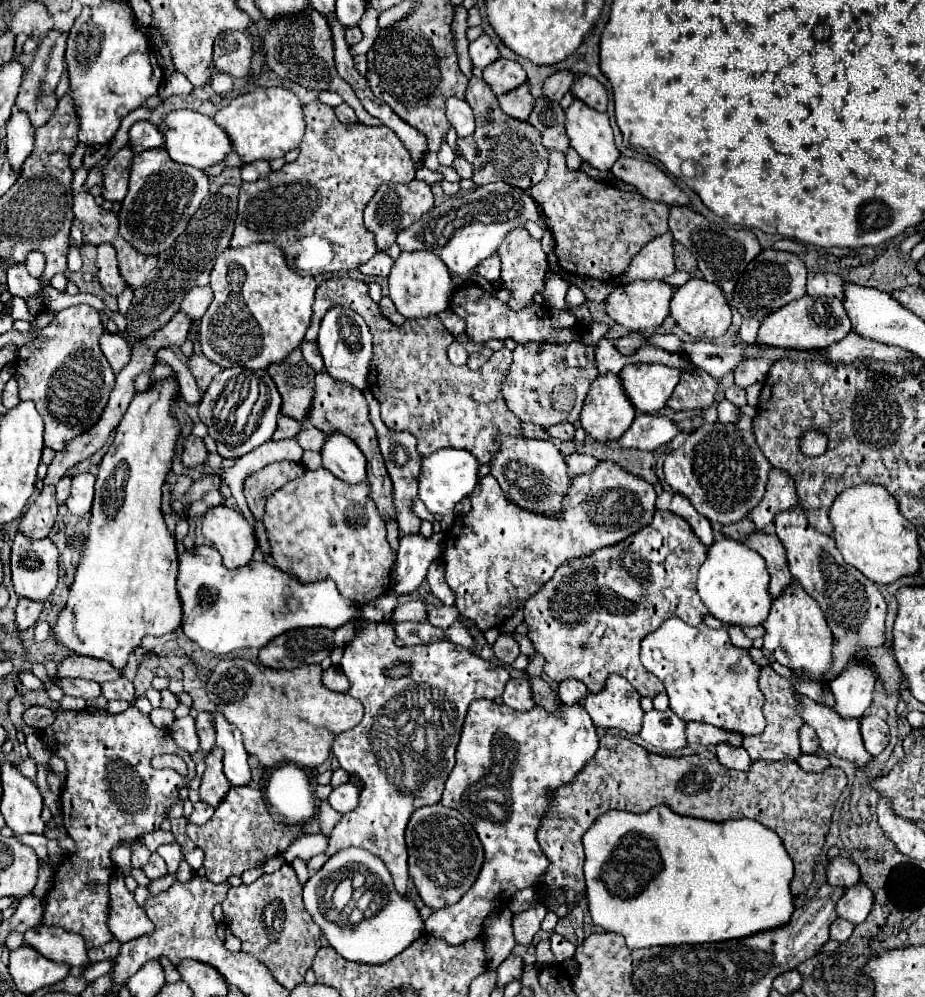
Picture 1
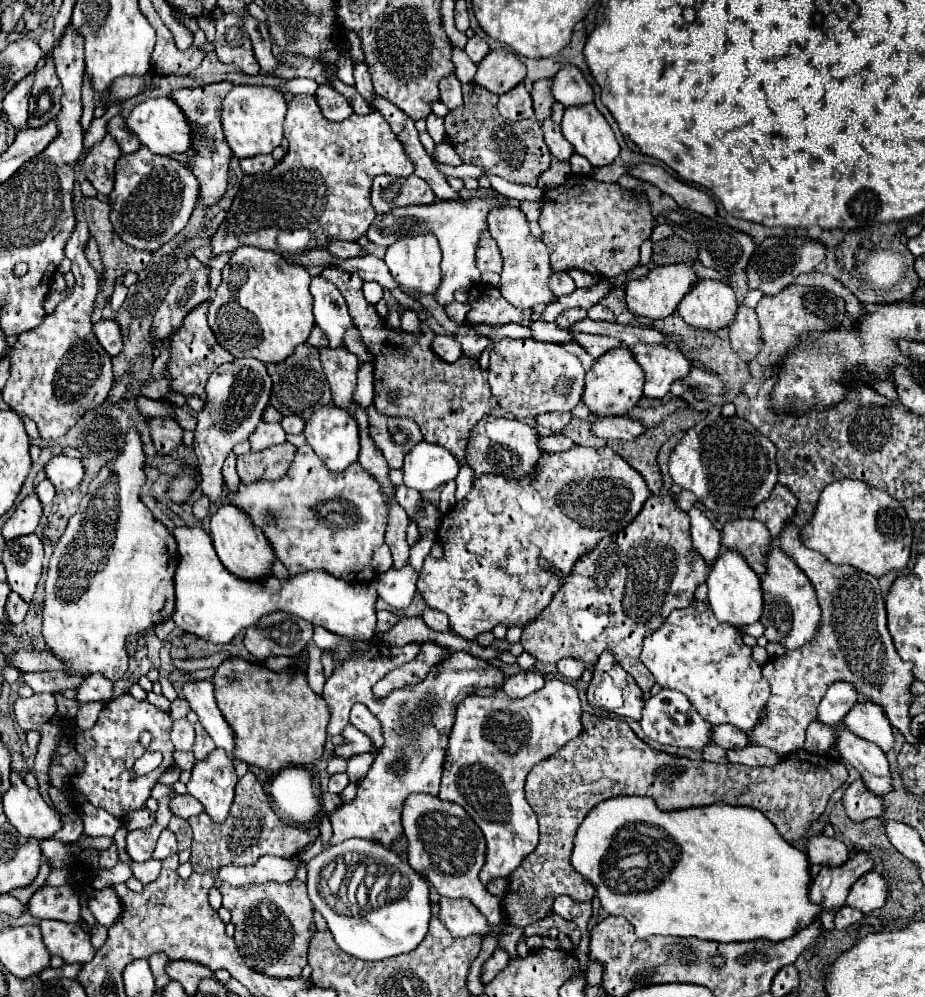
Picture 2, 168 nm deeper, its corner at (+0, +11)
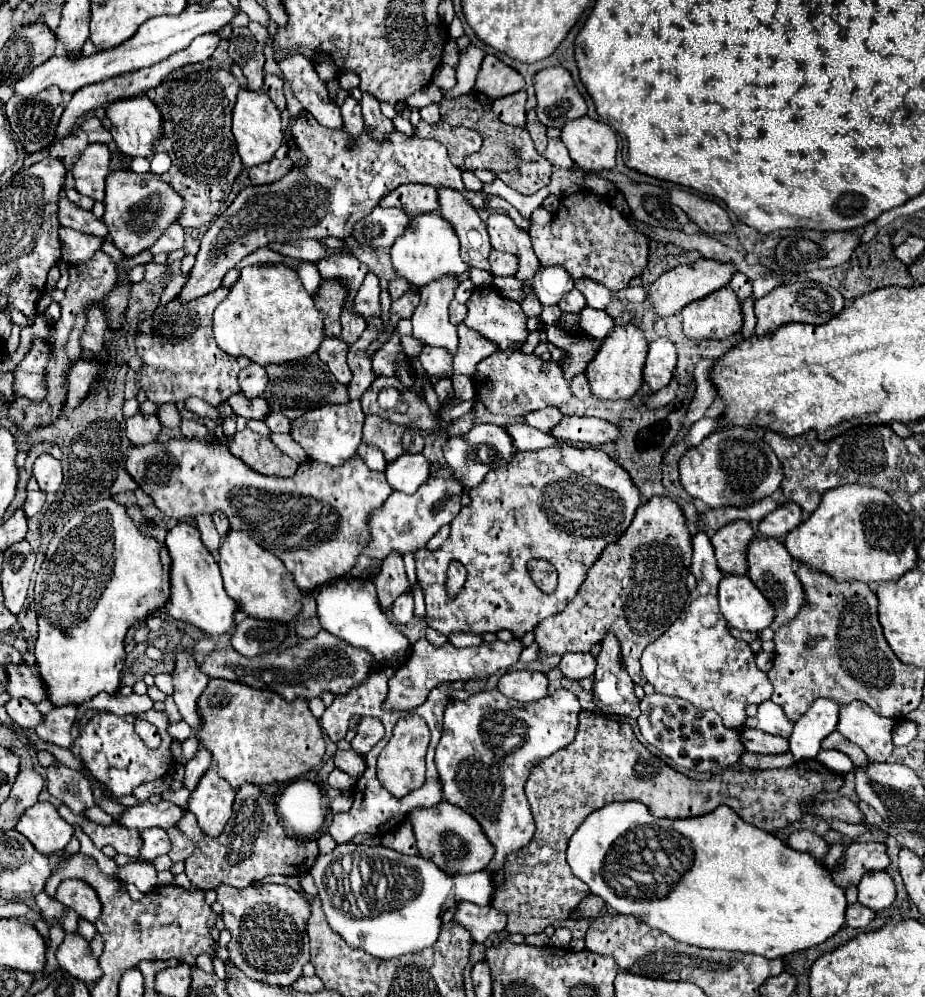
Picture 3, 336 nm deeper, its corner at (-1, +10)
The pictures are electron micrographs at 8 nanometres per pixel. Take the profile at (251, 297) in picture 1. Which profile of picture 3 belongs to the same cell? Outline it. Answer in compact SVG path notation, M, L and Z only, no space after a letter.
M285 264L245 266L229 296L213 312L213 334L221 350L245 356L261 366L301 360L313 354L323 340L323 312L305 294L295 268Z

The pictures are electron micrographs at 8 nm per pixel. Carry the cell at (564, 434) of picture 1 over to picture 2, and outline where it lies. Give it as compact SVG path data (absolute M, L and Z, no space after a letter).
M544 413L536 417L536 423L546 429L552 429L554 433L560 433L568 425L570 419L572 419L572 413Z

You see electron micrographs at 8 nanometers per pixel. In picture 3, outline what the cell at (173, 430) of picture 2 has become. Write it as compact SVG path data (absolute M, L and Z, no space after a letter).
M137 414L125 420L127 424L127 438L137 444L137 446L145 446L149 442L155 442L163 430L159 416L157 414Z

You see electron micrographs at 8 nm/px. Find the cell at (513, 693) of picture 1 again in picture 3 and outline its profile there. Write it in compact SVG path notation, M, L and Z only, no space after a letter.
M511 670L505 676L501 676L497 690L503 692L511 700L529 704L529 702L539 700L547 694L547 678L541 672Z

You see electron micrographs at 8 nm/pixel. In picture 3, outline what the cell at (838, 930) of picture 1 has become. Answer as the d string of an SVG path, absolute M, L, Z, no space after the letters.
M857 902L857 904L853 904L853 906L849 906L845 910L845 926L849 926L849 928L863 928L863 926L867 926L873 920L873 916L875 916L875 912L867 910L865 906L861 906Z

